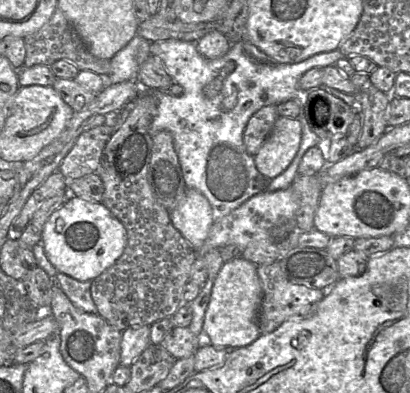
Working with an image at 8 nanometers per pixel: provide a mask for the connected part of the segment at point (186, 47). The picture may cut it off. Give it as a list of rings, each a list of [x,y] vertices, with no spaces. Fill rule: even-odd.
[[[136,34],[110,60],[106,85],[137,81],[139,69],[150,55],[161,59],[173,83],[181,85],[184,92],[180,97],[174,97],[168,92],[155,92],[158,109],[149,134],[153,137],[163,130],[172,134],[185,185],[187,189],[198,190],[208,200],[214,222],[220,221],[252,196],[265,191],[268,185],[269,180],[257,170],[254,156],[247,152],[244,144],[248,121],[261,108],[301,100],[302,111],[297,119],[302,125],[302,139],[294,158],[302,158],[311,147],[324,145],[323,140],[311,130],[304,115],[304,92],[299,87],[299,81],[312,68],[335,65],[344,57],[340,50],[319,53],[298,64],[281,64],[245,40],[232,44],[224,56],[207,59],[198,52],[196,42],[166,40],[151,43]],[[214,79],[221,79],[222,90],[215,98],[208,99],[203,89]],[[233,87],[237,87],[238,102],[234,109],[225,112],[222,110],[222,101],[231,95]]]

